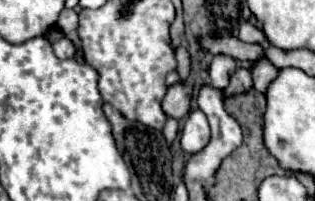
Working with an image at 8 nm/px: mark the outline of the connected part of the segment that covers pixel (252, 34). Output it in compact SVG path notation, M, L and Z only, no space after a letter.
M243 22L241 28L239 28L239 38L243 42L263 42L265 40L265 34L253 24L253 22Z

